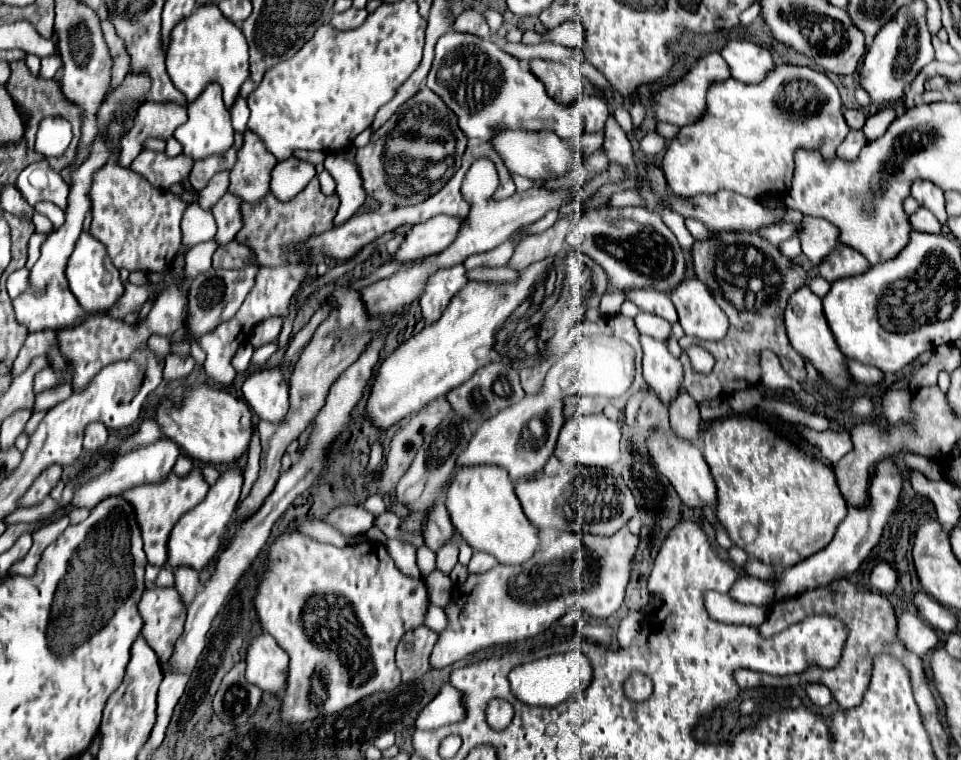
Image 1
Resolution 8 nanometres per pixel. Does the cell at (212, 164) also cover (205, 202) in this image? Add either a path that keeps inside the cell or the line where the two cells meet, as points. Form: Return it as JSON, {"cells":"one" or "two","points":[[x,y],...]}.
{"cells":"two","points":[[199,193],[206,187],[206,184],[218,172],[223,171]]}

